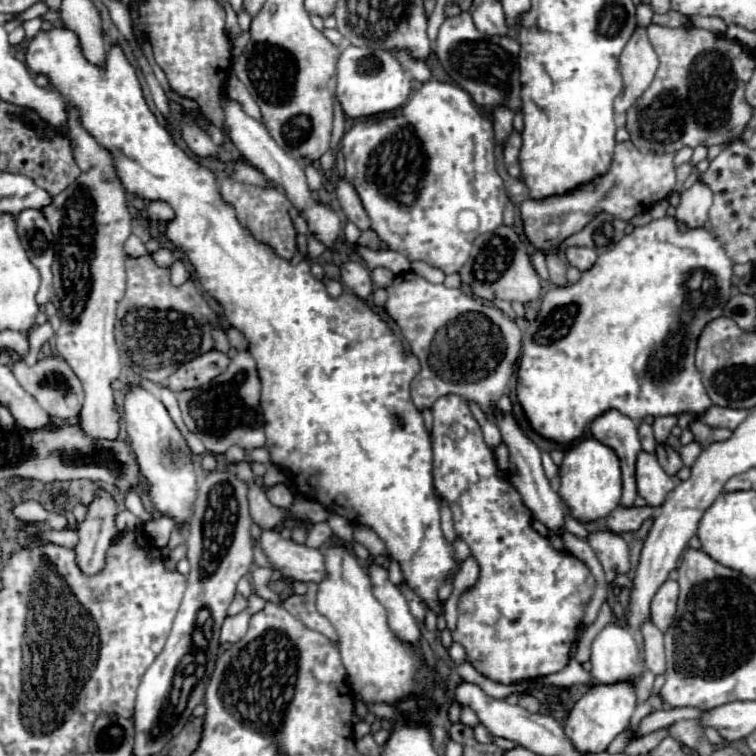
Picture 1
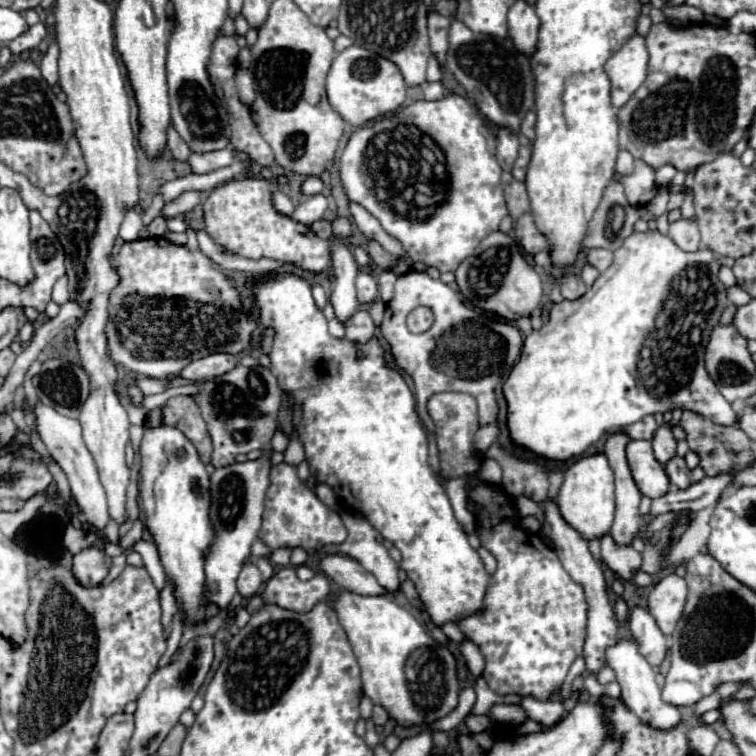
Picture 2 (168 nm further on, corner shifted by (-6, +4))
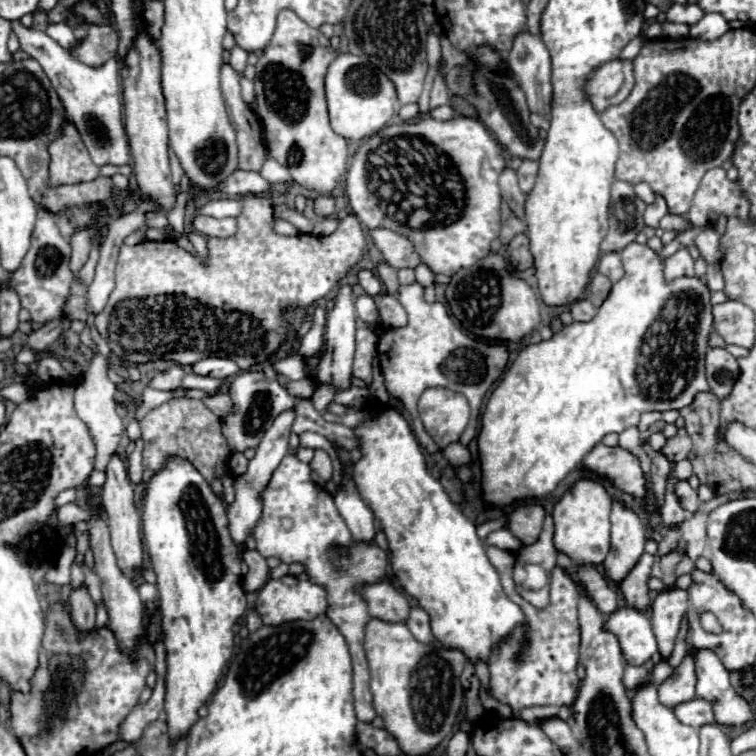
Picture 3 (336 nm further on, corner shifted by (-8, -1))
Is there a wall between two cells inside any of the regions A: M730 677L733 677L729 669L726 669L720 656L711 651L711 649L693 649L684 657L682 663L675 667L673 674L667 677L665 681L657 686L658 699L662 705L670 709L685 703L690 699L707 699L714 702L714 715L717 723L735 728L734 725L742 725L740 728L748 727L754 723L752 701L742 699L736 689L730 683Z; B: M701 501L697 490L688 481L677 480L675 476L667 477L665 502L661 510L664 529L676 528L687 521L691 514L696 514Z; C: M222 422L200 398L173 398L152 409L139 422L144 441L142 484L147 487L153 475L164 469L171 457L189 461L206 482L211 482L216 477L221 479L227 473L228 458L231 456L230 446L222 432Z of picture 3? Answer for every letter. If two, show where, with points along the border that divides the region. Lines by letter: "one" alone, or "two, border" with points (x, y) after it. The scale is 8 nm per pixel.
A: two, border (690, 653), (693, 661), (694, 678), (696, 681), (695, 693), (697, 695)
B: two, border (677, 480), (674, 484), (677, 501), (690, 514)
C: one

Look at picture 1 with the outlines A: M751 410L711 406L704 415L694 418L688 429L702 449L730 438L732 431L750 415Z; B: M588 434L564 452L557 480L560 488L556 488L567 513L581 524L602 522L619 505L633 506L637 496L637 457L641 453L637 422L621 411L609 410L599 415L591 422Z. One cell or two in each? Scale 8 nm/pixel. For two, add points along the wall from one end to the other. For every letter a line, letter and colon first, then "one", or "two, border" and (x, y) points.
A: two, border (698, 418), (707, 425), (723, 427), (731, 431)
B: two, border (588, 435), (607, 445), (619, 460), (621, 478), (620, 504)

